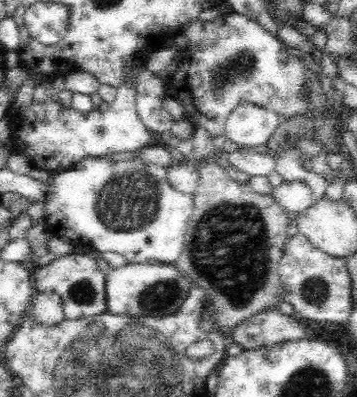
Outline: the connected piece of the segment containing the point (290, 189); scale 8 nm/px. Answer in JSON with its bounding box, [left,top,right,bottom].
[272,182,316,216]

